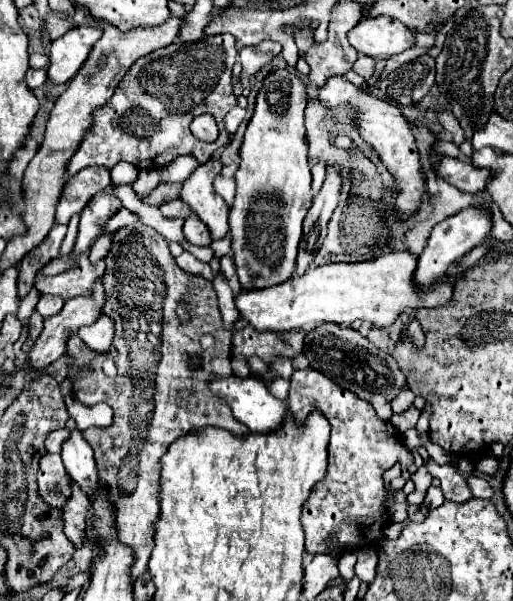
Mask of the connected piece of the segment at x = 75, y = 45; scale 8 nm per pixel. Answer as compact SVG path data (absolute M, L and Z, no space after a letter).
M101 23L79 25L55 39L49 49L49 79L53 83L65 83L71 79L89 57L95 41L99 41L101 31Z

